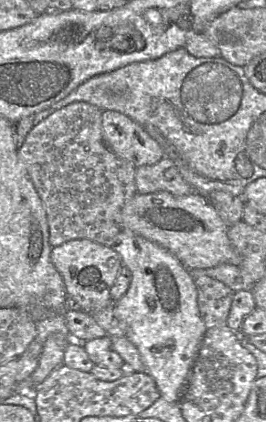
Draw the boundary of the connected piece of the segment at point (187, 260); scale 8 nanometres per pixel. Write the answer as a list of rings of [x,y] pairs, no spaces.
[[[164,191],[136,193],[122,208],[120,225],[122,229],[128,229],[165,248],[189,270],[239,264],[239,257],[227,236],[230,226],[222,221],[207,196],[196,192],[186,196],[175,196]]]

